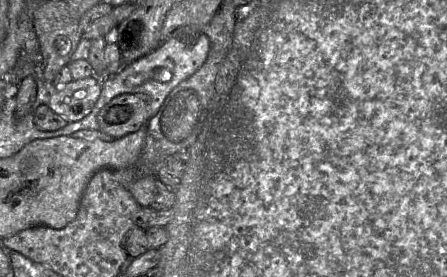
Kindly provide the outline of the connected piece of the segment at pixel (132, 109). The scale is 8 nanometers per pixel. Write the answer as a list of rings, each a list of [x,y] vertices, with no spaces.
[[[146,94],[118,95],[106,103],[97,115],[99,130],[120,138],[136,132],[149,120],[149,98]]]

